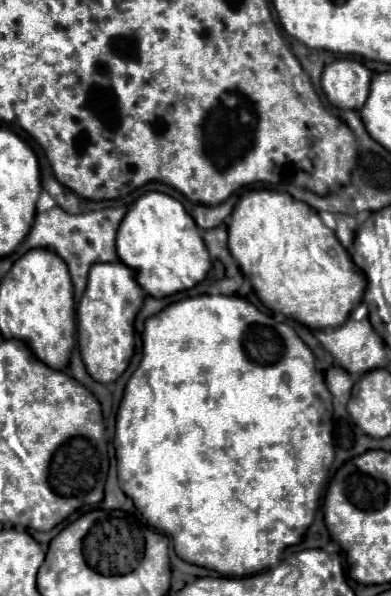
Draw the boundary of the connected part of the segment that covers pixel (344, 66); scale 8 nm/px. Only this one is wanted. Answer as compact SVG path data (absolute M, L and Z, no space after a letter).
M338 59L322 73L322 89L328 101L340 109L358 111L366 103L372 73L354 59Z

